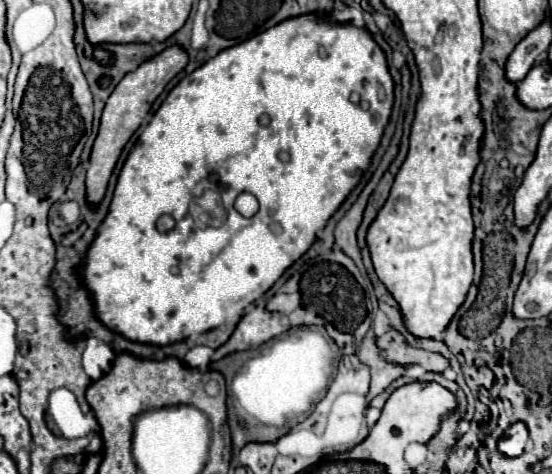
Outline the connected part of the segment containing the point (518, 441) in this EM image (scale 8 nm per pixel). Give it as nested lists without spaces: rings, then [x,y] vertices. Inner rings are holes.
[[[515,423],[505,431],[505,437],[501,437],[497,449],[505,455],[505,457],[519,457],[523,453],[523,447],[529,439],[529,433],[525,429],[523,423]]]

